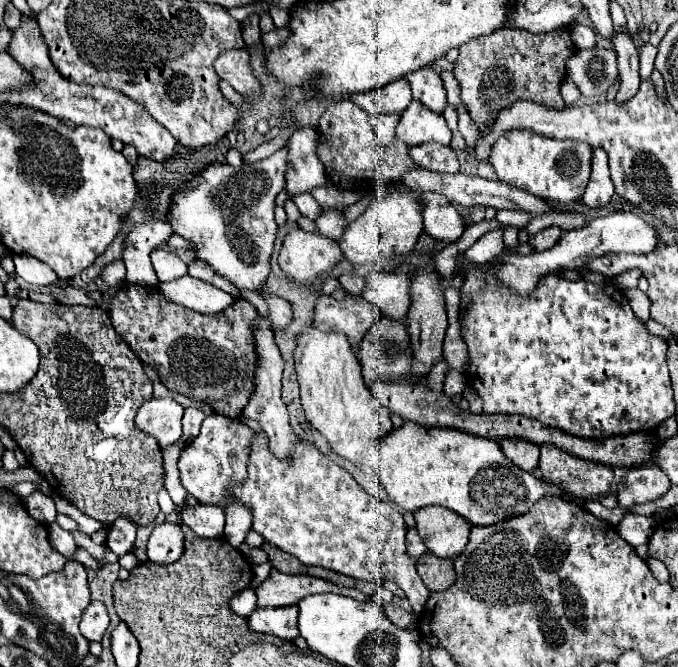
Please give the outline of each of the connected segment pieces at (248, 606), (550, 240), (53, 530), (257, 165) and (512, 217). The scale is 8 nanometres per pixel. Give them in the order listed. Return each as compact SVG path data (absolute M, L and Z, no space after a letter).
M246 588L246 590L238 592L238 594L232 598L230 608L232 608L236 614L240 614L240 616L250 616L250 612L258 608L258 606L256 606L256 592L254 592L254 588Z
M550 226L550 228L546 228L546 230L542 230L542 232L534 234L534 236L530 236L530 238L528 238L528 244L530 244L536 252L548 250L548 248L552 248L552 246L558 242L560 232L562 232L562 230L560 230L558 226Z
M56 521L48 526L48 533L50 543L54 549L65 557L73 555L77 546L71 533L62 530Z
M286 148L274 152L270 158L242 164L240 168L232 168L230 164L212 164L204 172L196 174L176 196L172 196L172 204L168 204L168 224L172 224L172 232L192 242L194 260L208 262L208 266L236 288L258 290L270 274L270 254L276 238L276 222L274 222L274 198L284 188L284 172L286 172Z
M502 210L496 214L496 222L500 226L514 226L514 228L522 230L522 226L528 226L528 214L516 212L516 210Z

